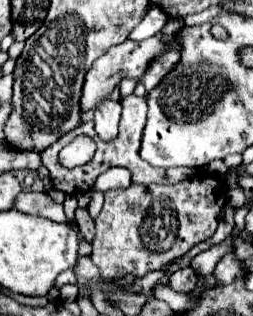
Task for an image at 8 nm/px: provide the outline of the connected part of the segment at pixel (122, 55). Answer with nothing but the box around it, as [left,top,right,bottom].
[80,33,168,115]

